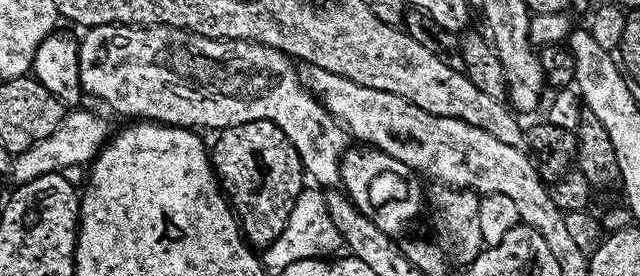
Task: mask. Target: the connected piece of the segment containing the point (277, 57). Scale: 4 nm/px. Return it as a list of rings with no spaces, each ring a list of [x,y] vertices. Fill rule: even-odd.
[[[94,25],[85,33],[88,34],[84,42],[78,45],[79,88],[105,101],[114,112],[132,117],[128,119],[195,127],[200,131],[204,131],[204,128],[219,131],[251,121],[272,121],[288,136],[290,143],[294,143],[309,174],[319,174],[326,167],[334,167],[338,159],[344,156],[346,133],[340,122],[304,84],[298,69],[295,69],[297,66],[293,58],[274,47],[259,45],[257,41],[206,39],[197,33],[165,25]]]

